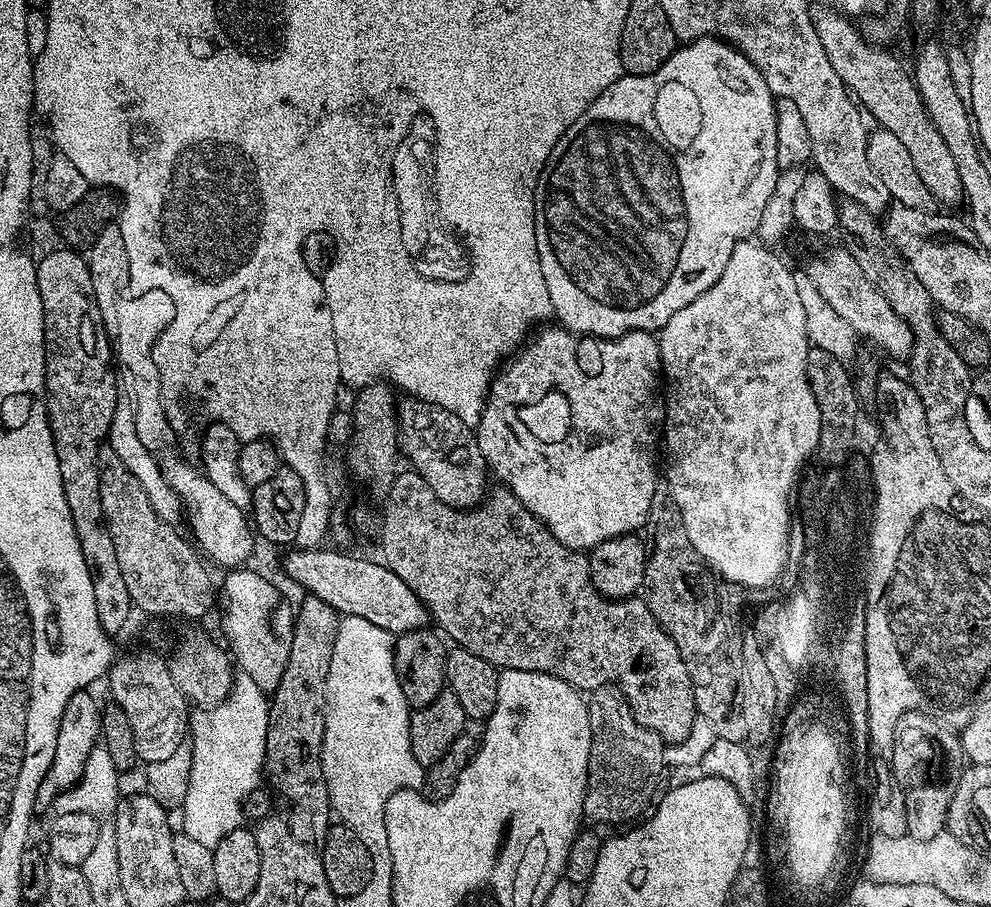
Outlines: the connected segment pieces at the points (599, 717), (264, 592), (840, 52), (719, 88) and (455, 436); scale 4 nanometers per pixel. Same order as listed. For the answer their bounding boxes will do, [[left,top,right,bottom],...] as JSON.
[[584,687,666,825],[218,566,294,694],[814,8,964,205],[534,36,782,338],[396,398,490,508]]

